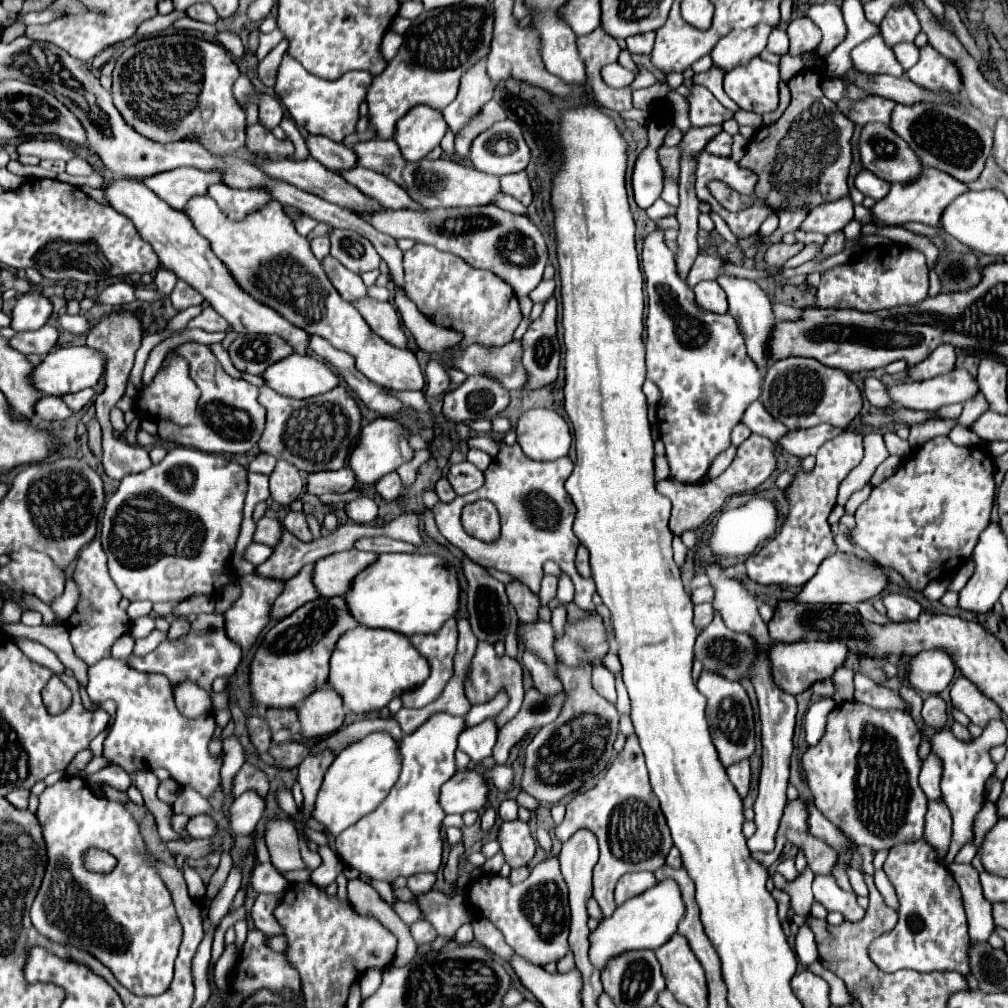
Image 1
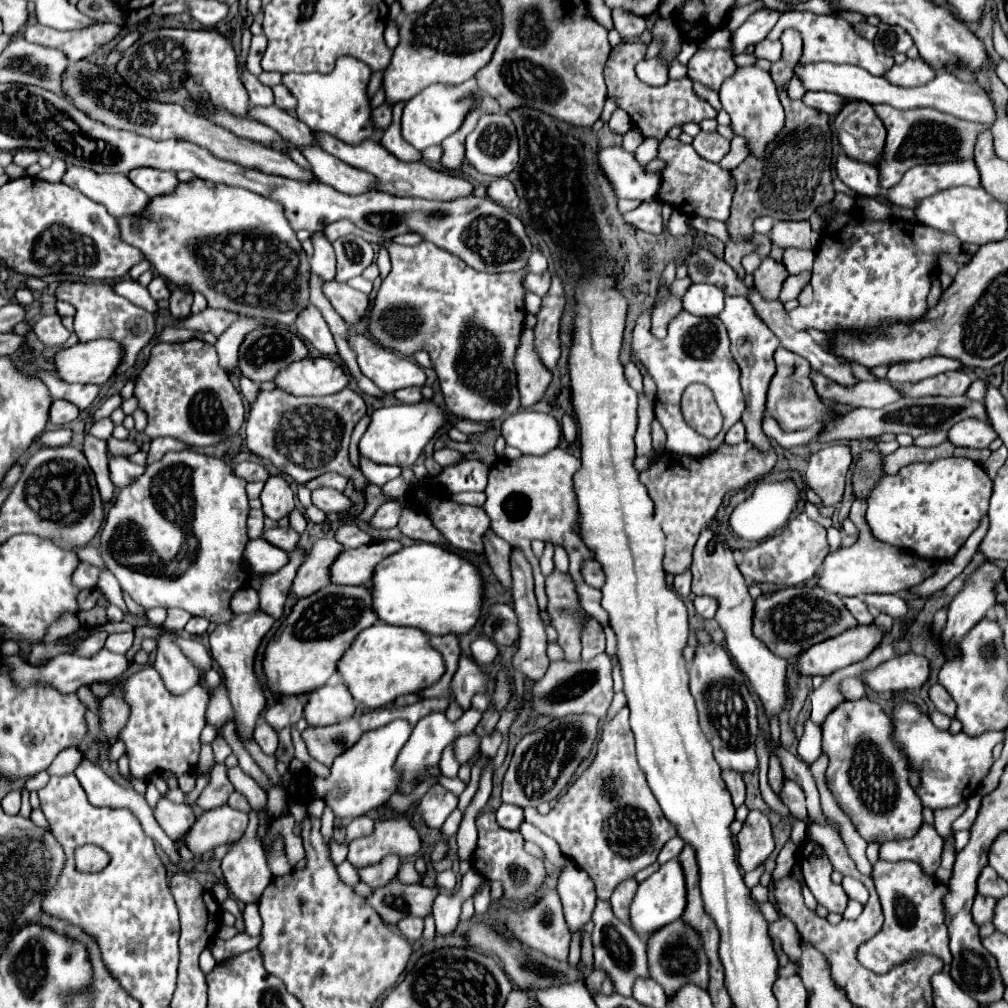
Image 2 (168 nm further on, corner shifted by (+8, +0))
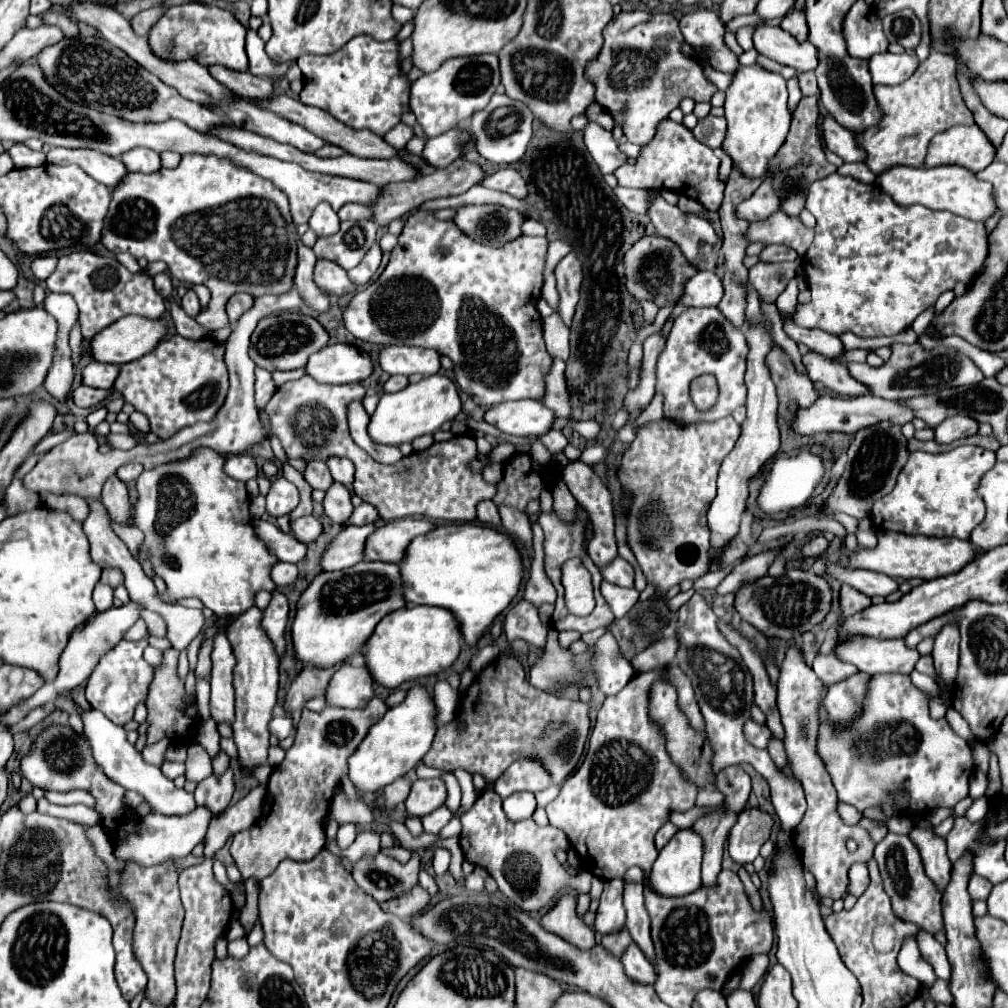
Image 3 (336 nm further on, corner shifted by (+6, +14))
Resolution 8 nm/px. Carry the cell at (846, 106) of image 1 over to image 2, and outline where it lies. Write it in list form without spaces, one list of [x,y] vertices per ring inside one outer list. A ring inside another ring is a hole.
[[[806,91],[802,101],[808,105],[808,107],[814,107],[818,111],[824,111],[828,115],[836,115],[836,111],[840,109],[840,103],[842,103],[842,97],[840,95],[834,95],[834,93],[826,93],[826,91]]]

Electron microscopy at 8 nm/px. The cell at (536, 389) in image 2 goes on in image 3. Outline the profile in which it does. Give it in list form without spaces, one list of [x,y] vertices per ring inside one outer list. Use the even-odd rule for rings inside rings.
[[[552,359],[552,365],[546,373],[546,393],[540,399],[548,409],[556,413],[556,417],[570,417],[570,401],[568,389],[564,381],[564,361]]]

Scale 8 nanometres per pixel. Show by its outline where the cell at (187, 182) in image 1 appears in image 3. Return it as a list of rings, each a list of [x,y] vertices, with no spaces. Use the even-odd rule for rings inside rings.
[[[130,149],[130,153],[124,153],[120,157],[126,165],[128,171],[138,171],[138,173],[156,173],[162,167],[162,159],[158,153],[152,149]]]

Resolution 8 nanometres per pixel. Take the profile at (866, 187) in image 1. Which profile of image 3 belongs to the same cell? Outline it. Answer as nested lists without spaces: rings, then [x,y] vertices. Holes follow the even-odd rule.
[[[828,117],[824,121],[822,137],[824,137],[826,147],[832,153],[836,153],[838,157],[842,157],[846,163],[864,163],[866,161],[866,151],[862,149],[862,145],[858,145],[854,133],[850,133],[842,125],[838,125],[832,117]]]

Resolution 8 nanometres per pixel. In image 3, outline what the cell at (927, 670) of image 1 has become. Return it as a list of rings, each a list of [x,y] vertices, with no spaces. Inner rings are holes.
[[[854,637],[852,641],[840,641],[834,649],[838,657],[858,667],[858,671],[868,675],[878,673],[904,673],[908,675],[920,653],[906,647],[904,639],[872,639]]]

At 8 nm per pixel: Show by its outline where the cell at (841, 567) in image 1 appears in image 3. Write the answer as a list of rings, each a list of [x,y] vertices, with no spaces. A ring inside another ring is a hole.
[[[880,531],[878,533],[878,545],[874,549],[858,547],[858,551],[850,553],[850,567],[852,569],[868,569],[876,573],[884,573],[892,579],[936,579],[942,575],[956,573],[966,563],[974,559],[976,551],[970,541],[962,539],[950,539],[950,537],[926,537],[926,535],[904,535],[894,531]]]

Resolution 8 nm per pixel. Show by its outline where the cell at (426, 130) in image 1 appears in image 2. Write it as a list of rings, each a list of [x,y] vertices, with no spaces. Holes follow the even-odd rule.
[[[468,79],[466,83],[460,85],[446,85],[446,83],[436,83],[432,87],[426,87],[420,91],[420,95],[412,97],[402,113],[402,137],[414,145],[418,151],[440,145],[446,137],[450,137],[454,131],[460,129],[462,121],[466,115],[476,109],[482,103],[482,91],[476,83],[476,79]]]

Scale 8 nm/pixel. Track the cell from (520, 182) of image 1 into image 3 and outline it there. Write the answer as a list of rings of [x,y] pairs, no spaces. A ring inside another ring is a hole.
[[[514,167],[498,169],[496,173],[488,175],[488,177],[482,181],[482,185],[488,187],[488,189],[496,189],[496,191],[510,193],[510,195],[516,197],[516,199],[524,199],[526,193],[528,193],[524,179],[520,177],[520,173],[518,173]]]

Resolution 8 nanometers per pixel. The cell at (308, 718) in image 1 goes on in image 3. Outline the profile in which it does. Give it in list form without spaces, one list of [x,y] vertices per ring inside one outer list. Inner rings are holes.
[[[342,665],[330,685],[326,687],[324,699],[328,707],[346,707],[346,709],[360,709],[374,697],[374,681],[368,669]]]

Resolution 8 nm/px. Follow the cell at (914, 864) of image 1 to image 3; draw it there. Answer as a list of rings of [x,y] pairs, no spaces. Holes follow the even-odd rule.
[[[888,833],[874,849],[874,859],[878,861],[880,875],[884,881],[884,891],[892,899],[892,909],[902,921],[912,921],[920,929],[936,935],[944,929],[942,921],[942,893],[924,873],[924,865],[920,861],[920,853],[916,845],[906,835]]]

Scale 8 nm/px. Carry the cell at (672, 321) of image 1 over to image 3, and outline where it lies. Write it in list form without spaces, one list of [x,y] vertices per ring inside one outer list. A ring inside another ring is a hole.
[[[688,307],[684,313],[680,313],[674,319],[674,325],[666,339],[666,347],[658,355],[658,363],[656,363],[656,393],[662,393],[662,397],[664,397],[664,417],[672,419],[676,423],[718,421],[718,419],[730,415],[736,407],[744,405],[746,403],[746,385],[744,385],[746,353],[748,353],[748,349],[746,349],[744,335],[740,333],[740,329],[734,329],[734,325],[730,325],[730,321],[726,321],[726,317],[722,317],[722,313],[718,313],[718,307]],[[704,373],[712,373],[718,379],[718,387],[720,387],[718,403],[710,411],[698,411],[692,405],[692,401],[688,399],[690,381]]]

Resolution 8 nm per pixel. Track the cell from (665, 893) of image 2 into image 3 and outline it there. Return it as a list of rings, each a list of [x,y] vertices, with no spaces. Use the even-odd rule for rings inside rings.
[[[682,829],[660,851],[658,859],[654,861],[654,865],[648,873],[646,885],[662,897],[684,897],[688,893],[694,893],[702,885],[700,863],[702,863],[702,839],[700,839],[700,835],[692,833],[692,829]]]

